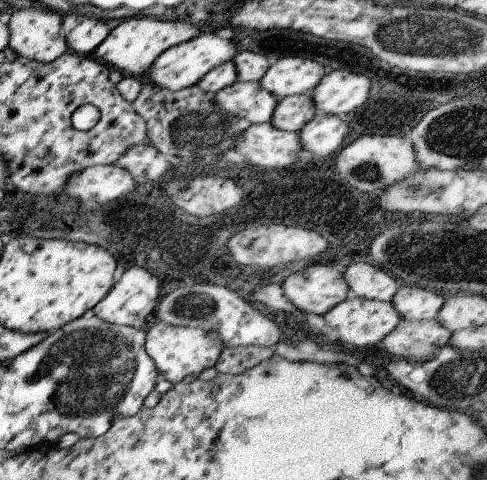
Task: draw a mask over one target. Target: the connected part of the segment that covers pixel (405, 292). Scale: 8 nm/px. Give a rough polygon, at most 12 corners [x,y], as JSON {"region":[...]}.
{"region":[[401,285],[389,303],[401,321],[431,321],[443,293]]}

